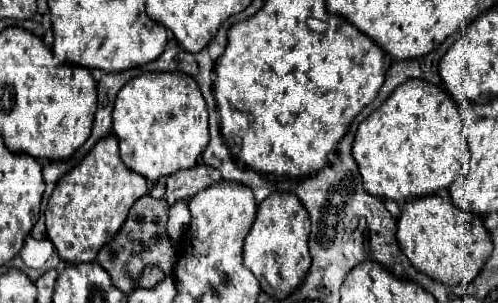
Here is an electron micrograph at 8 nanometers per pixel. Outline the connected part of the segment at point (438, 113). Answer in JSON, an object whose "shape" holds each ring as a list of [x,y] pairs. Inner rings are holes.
{"shape":[[[423,79],[405,81],[379,109],[361,121],[353,143],[353,157],[371,195],[403,201],[447,189],[463,165],[469,163],[455,99],[445,89]]]}

